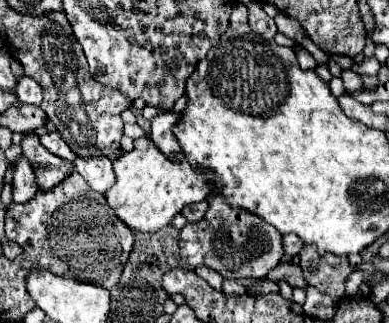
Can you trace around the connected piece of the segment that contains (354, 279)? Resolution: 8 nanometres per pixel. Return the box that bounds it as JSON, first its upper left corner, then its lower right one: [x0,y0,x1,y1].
[344,271,363,297]

